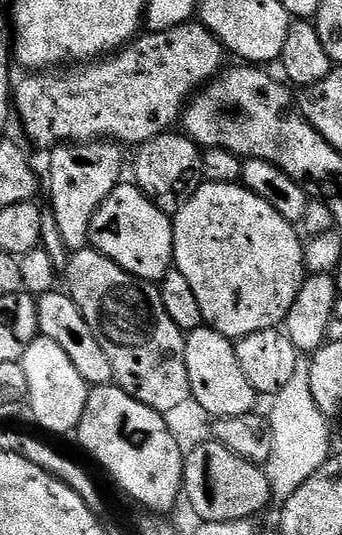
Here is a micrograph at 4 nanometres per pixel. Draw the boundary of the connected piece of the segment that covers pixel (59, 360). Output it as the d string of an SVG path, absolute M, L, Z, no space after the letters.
M39 334L24 350L19 363L27 380L27 410L36 424L53 434L70 435L76 431L86 409L90 385L72 365L71 358L54 341Z

